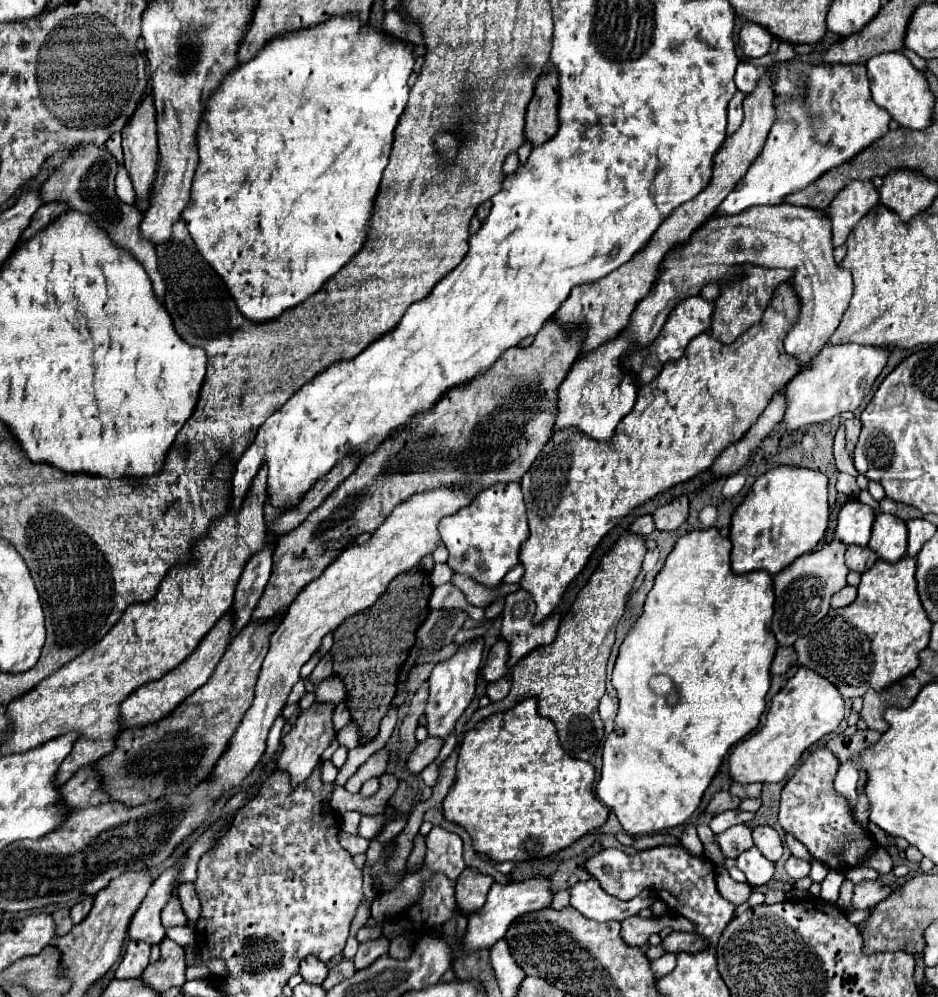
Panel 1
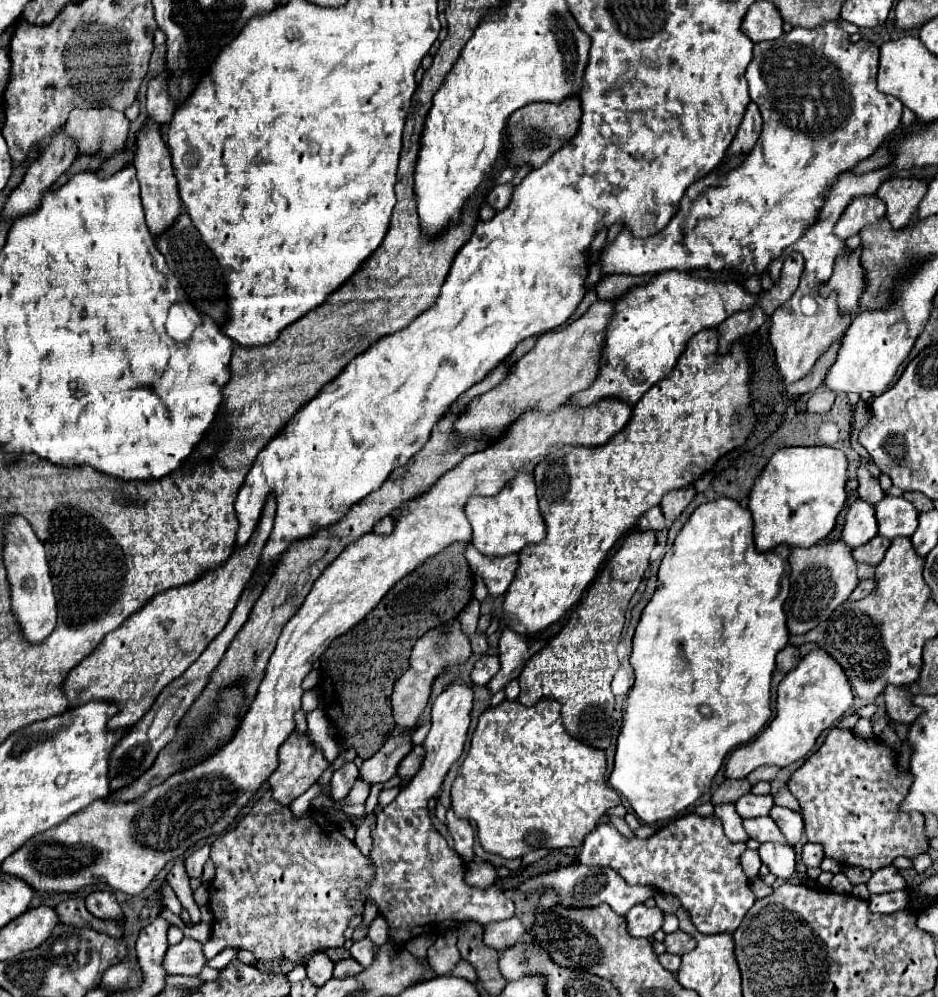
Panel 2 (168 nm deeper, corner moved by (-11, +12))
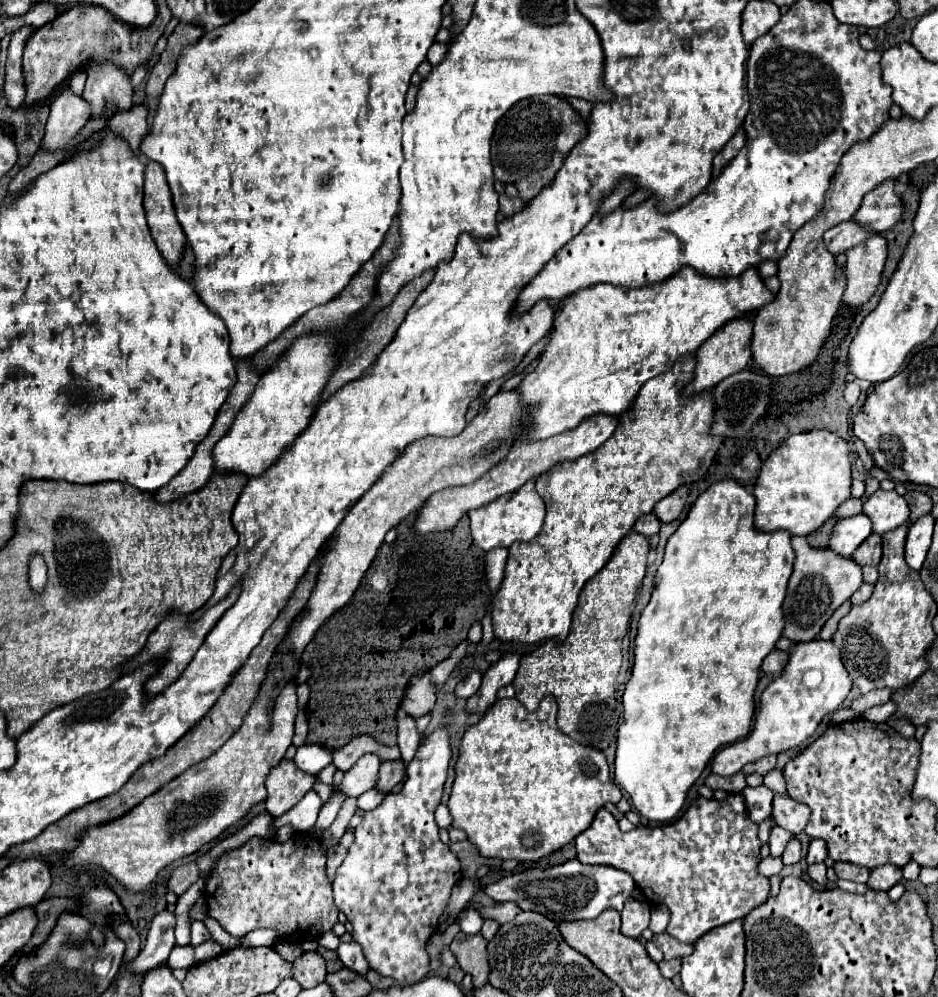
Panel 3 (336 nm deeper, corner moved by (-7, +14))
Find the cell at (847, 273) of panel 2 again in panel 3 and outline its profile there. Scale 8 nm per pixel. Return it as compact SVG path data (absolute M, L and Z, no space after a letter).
M881 234L865 238L859 246L847 252L847 264L843 268L847 276L847 290L843 296L843 304L849 304L849 308L857 310L863 308L881 280L885 260L887 240Z

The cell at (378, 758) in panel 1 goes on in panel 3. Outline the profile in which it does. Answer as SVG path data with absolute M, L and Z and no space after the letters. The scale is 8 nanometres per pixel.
M429 672L413 678L413 682L405 692L405 700L401 704L407 710L407 714L411 714L413 718L419 718L431 712L431 708L435 706L435 688L431 684Z

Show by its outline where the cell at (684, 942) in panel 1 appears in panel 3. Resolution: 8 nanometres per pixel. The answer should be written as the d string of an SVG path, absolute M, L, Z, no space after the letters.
M667 932L655 934L655 936L653 936L653 942L655 942L655 946L665 954L665 960L671 960L671 958L683 958L683 956L693 954L693 946L691 946L691 944L679 942L677 938L669 936Z

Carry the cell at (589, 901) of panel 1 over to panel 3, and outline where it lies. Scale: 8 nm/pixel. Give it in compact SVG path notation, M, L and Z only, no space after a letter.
M575 858L547 870L531 868L505 876L485 886L483 892L495 902L515 902L519 910L533 910L555 922L573 922L573 920L597 918L607 908L621 912L633 888L635 882L627 872L621 872L613 866L587 866Z

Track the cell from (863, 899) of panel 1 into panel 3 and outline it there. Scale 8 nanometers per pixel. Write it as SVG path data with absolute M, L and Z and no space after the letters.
M887 864L887 866L879 866L879 868L871 870L871 876L869 876L867 886L869 886L871 890L889 890L889 888L893 888L897 882L901 882L901 878L903 878L901 868Z

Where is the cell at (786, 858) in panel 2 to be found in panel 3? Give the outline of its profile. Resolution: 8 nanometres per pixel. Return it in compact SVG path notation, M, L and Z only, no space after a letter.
M775 826L775 828L771 830L771 838L769 838L771 856L781 856L783 850L785 850L785 846L787 846L787 842L789 842L791 838L795 838L793 832L789 832L789 830L781 828L781 826Z

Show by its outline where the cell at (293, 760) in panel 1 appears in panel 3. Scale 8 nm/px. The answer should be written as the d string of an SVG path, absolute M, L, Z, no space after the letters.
M283 760L267 780L267 812L275 818L285 814L313 788L315 780L315 776L301 772L291 760Z

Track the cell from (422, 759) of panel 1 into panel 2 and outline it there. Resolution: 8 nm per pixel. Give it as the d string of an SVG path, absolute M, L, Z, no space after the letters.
M413 746L413 750L411 750L411 752L405 756L405 760L401 762L397 774L399 774L401 778L411 778L411 776L415 776L415 774L419 772L423 760L425 760L425 748L423 748L423 746Z

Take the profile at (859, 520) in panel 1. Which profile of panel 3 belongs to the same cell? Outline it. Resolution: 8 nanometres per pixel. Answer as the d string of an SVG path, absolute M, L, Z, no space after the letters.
M865 514L839 520L831 532L829 548L835 554L849 558L869 534L871 534L871 520L865 518Z

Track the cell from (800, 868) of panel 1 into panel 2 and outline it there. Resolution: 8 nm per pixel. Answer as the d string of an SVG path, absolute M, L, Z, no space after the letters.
M807 842L803 846L803 852L801 852L801 860L805 866L819 866L821 860L823 860L823 850L817 846L817 844L811 844Z

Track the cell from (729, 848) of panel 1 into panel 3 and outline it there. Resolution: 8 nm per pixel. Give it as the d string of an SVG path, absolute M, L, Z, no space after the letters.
M797 838L790 840L781 857L784 865L791 865L795 864L795 862L799 862L799 860L801 860L801 842L799 842Z

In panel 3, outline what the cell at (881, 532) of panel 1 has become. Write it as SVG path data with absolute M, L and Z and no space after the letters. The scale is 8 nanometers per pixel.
M877 490L865 500L863 514L869 516L875 534L885 534L909 520L909 506L895 490Z

